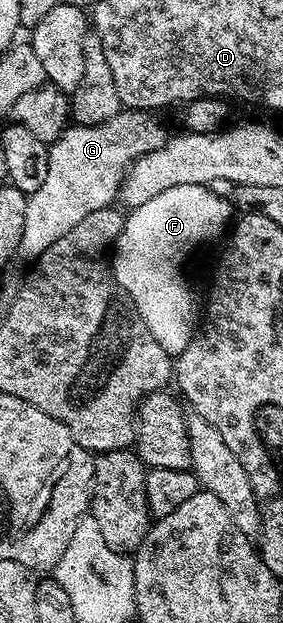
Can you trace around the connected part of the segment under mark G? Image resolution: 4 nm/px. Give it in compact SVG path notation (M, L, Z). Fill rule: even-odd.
M123 108L122 112L112 115L112 119L99 125L71 124L56 140L49 142L48 175L44 183L26 199L22 245L38 245L39 250L47 249L56 243L56 239L60 239L60 235L68 235L68 231L72 231L80 219L92 215L92 211L113 206L118 189L122 186L122 178L134 160L145 153L156 151L168 140L165 127L154 117L157 116L150 111Z

